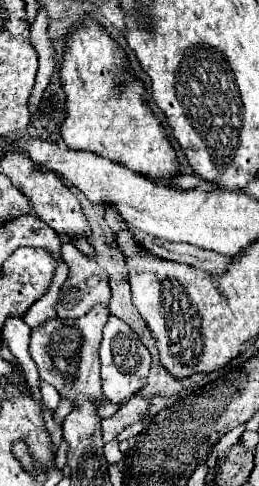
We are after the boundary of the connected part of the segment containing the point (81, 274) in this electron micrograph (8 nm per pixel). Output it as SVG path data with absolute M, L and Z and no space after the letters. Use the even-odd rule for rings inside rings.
M71 242L61 244L63 260L69 266L69 278L65 280L59 302L59 318L79 318L87 314L95 304L109 304L109 286L103 270L93 262L93 258L83 256Z

